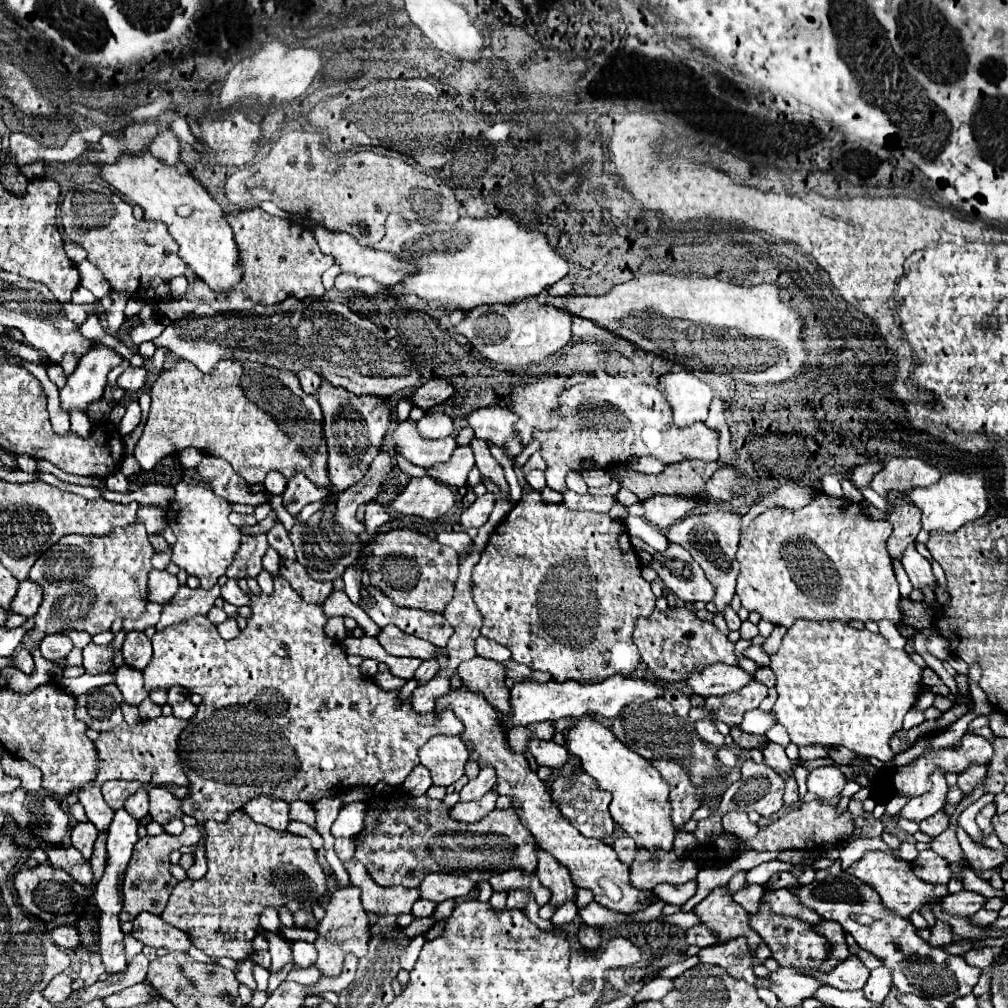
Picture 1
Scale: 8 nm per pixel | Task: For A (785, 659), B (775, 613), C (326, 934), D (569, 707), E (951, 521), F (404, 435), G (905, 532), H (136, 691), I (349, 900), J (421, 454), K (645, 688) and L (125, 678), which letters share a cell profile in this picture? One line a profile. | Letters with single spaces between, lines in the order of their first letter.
A
B
C I
D K
E
F J
G
H L

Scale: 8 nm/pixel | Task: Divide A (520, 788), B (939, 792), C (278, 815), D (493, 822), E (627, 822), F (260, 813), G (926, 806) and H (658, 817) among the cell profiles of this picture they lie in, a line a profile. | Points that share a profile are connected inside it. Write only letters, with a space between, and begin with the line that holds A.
A
B G
C F
D
E H

